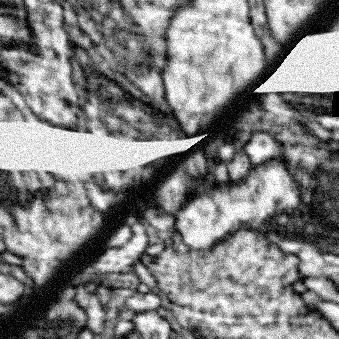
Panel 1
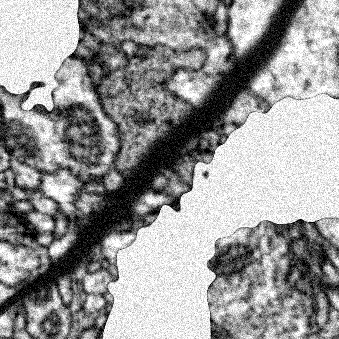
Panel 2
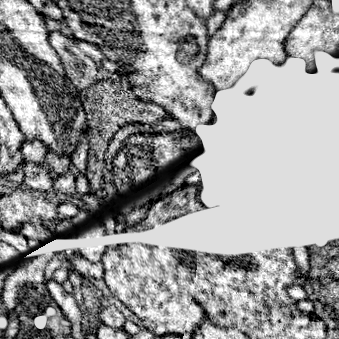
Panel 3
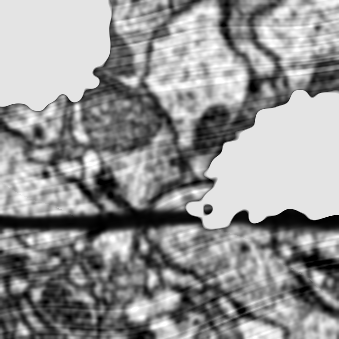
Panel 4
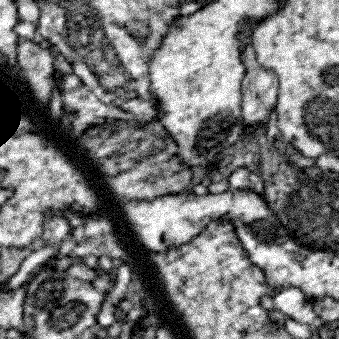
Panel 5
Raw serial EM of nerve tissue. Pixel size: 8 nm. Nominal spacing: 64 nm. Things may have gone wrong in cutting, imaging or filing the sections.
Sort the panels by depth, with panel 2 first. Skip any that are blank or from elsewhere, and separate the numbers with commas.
2, 3, 5, 1, 4

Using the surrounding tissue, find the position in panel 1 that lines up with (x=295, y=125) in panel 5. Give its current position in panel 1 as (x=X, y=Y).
(x=269, y=102)

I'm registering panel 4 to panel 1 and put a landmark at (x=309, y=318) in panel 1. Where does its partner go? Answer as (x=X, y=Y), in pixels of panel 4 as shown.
(x=309, y=298)

